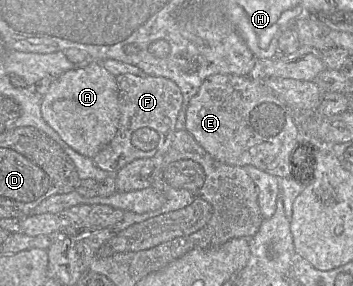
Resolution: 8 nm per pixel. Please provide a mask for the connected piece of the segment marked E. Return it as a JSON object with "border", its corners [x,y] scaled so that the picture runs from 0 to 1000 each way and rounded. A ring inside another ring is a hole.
{"border":[[[609,259],[586,269],[564,304],[555,332],[538,350],[527,388],[524,455],[612,563],[683,580],[714,577],[788,622],[836,615],[864,629],[875,612],[867,556],[861,573],[841,573],[839,531],[864,535],[884,521],[839,514],[847,490],[847,451],[824,388],[745,294],[711,266]]]}

